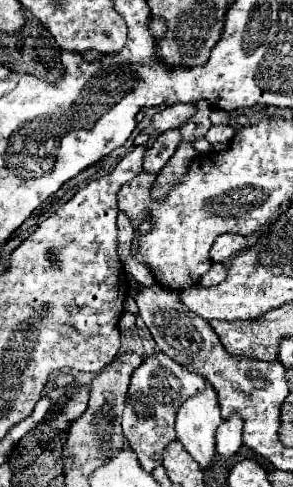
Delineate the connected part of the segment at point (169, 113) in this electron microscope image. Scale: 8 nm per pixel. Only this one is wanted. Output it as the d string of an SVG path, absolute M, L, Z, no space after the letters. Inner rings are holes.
M172 104L162 108L152 118L152 128L166 132L170 128L180 128L194 114L194 104Z

